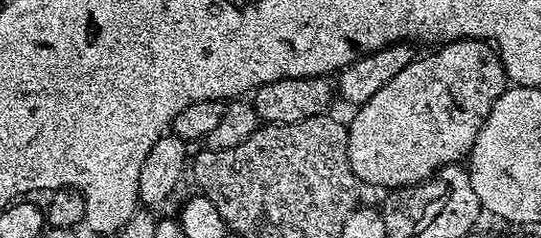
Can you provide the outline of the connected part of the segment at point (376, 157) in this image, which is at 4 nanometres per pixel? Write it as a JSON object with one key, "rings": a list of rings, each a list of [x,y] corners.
{"rings":[[[470,37],[464,41],[449,41],[440,44],[436,49],[439,49],[436,53],[427,53],[424,57],[423,54],[416,56],[415,60],[409,63],[409,67],[405,67],[405,71],[397,71],[397,75],[393,75],[393,79],[389,79],[389,83],[385,83],[385,87],[381,87],[381,91],[377,91],[377,95],[373,95],[373,99],[369,99],[364,105],[358,106],[354,110],[355,118],[349,121],[347,131],[349,139],[347,150],[349,151],[349,163],[353,167],[355,176],[364,186],[380,185],[383,191],[394,191],[403,188],[404,185],[418,185],[420,181],[432,177],[437,170],[444,169],[446,165],[462,162],[470,154],[479,134],[479,128],[485,123],[493,103],[497,103],[497,99],[509,88],[507,72],[503,70],[499,54],[486,41],[475,41]]]}

